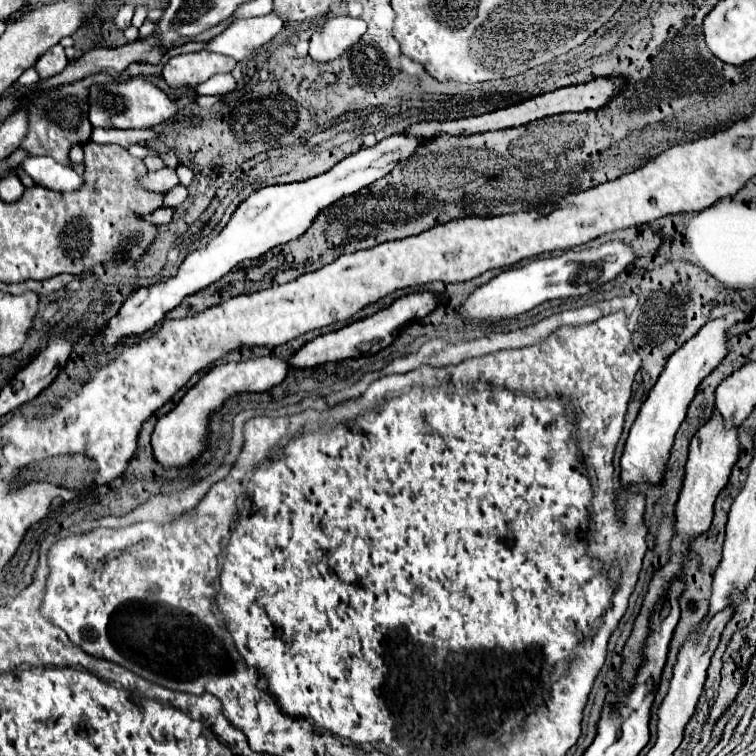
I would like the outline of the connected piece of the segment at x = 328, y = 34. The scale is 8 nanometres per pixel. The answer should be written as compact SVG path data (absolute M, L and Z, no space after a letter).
M335 16L311 34L309 56L317 62L329 62L351 48L367 30L365 20L353 16Z

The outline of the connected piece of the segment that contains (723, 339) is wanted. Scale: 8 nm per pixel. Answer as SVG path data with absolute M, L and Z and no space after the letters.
M739 310L727 314L723 320L709 320L689 342L685 342L675 354L671 354L657 384L651 388L647 400L643 402L635 424L629 430L629 438L625 442L625 450L621 456L621 482L625 486L635 482L661 482L667 452L671 450L675 432L685 420L687 406L693 400L699 382L725 360L725 356L729 354L731 340L731 334L727 330L745 318L749 318L749 312Z

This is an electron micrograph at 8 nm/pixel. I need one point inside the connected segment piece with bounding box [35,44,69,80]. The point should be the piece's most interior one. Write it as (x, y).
(54, 60)

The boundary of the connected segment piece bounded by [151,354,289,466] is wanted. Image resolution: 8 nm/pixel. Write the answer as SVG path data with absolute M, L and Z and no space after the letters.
M273 354L255 356L241 362L227 362L211 368L169 414L159 418L155 432L151 436L155 458L163 466L187 466L203 452L203 444L207 438L207 418L213 410L217 410L229 396L237 392L263 392L281 384L287 376L287 370L289 370L287 360Z

